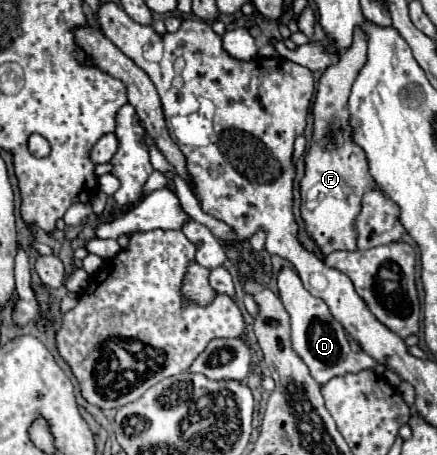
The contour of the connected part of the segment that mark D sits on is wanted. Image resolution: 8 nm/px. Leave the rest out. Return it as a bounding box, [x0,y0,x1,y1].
[278,268,386,386]

